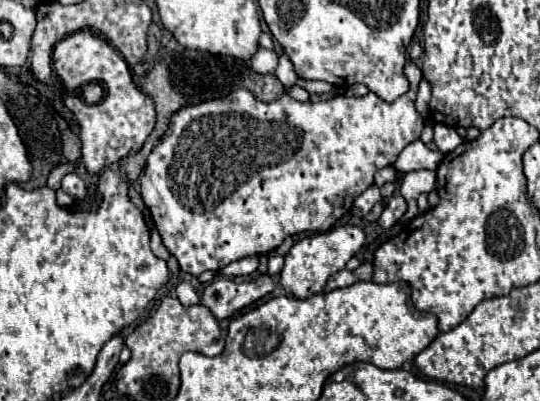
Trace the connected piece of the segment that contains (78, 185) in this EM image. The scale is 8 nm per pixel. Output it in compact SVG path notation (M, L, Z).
M67 173L67 175L63 177L61 189L63 189L65 193L69 193L71 197L75 197L75 199L85 199L85 195L87 195L87 187L85 187L83 179L81 179L77 173Z

